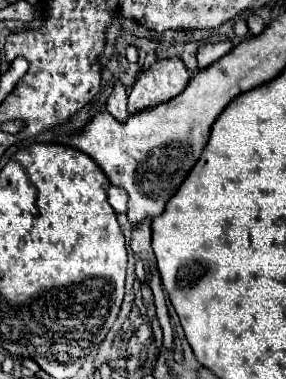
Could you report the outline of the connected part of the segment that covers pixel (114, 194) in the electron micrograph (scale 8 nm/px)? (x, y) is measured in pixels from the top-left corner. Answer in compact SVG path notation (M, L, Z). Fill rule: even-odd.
M110 186L108 188L108 202L110 206L118 212L118 214L126 214L126 206L128 206L128 194L118 188L118 186Z

